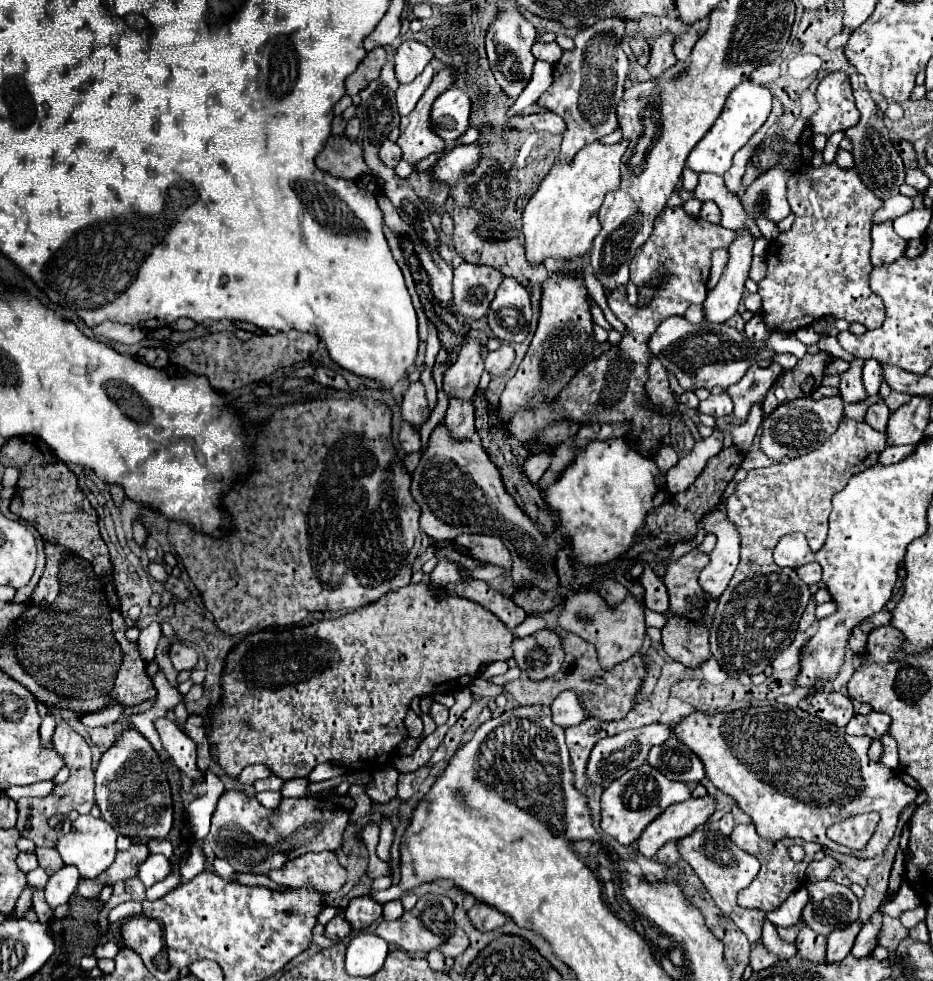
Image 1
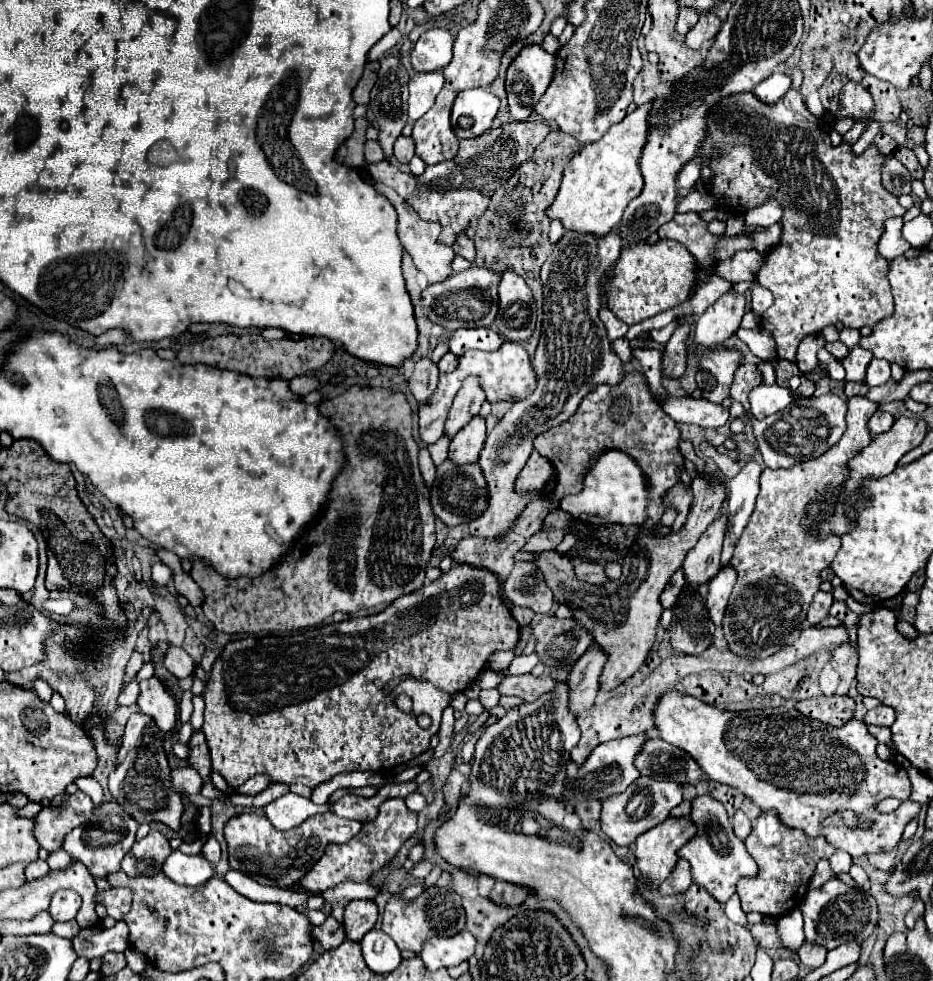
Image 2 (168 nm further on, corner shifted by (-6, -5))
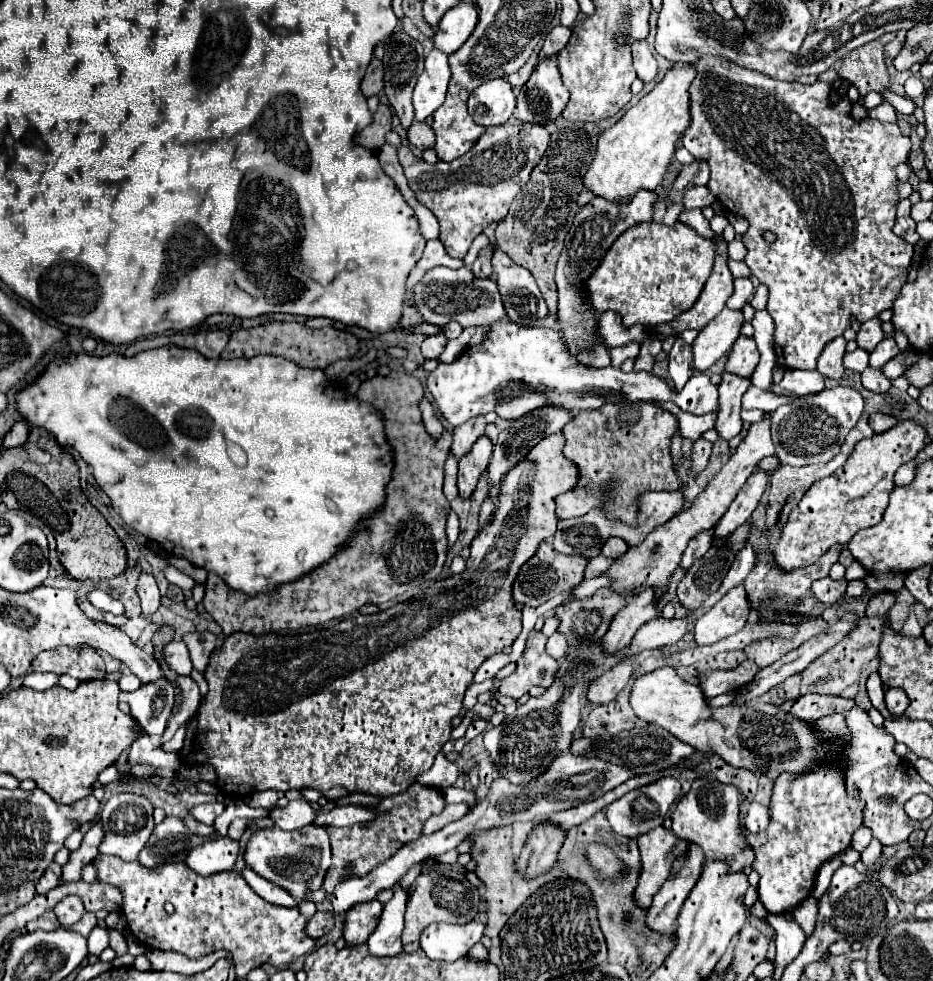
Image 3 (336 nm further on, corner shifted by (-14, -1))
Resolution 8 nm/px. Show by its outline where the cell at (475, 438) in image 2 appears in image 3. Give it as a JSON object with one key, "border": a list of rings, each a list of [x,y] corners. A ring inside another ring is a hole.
{"border":[[[482,435],[472,445],[472,449],[458,461],[458,491],[462,499],[472,497],[478,477],[486,471],[486,465],[490,463],[490,453],[492,453],[492,441],[488,435]]]}

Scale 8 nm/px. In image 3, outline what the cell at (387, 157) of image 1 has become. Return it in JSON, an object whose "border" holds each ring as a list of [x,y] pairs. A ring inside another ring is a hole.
{"border":[[[416,121],[408,129],[408,141],[410,141],[410,145],[414,145],[420,151],[432,149],[434,147],[434,131],[432,131],[430,125]]]}

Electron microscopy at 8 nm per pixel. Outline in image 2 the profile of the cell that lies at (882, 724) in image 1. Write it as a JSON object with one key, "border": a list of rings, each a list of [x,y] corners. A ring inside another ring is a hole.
{"border":[[[878,705],[876,709],[868,711],[864,717],[866,725],[882,725],[882,727],[890,727],[894,723],[894,709],[888,705]]]}

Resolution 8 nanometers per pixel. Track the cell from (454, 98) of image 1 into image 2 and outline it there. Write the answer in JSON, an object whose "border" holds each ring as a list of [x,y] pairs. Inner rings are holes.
{"border":[[[484,89],[460,91],[452,107],[452,127],[458,139],[470,139],[492,129],[492,121],[500,109],[500,99]]]}

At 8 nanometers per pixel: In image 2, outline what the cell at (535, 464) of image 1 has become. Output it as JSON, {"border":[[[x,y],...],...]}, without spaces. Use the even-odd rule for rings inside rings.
{"border":[[[610,231],[606,237],[590,237],[590,233],[564,233],[554,245],[552,255],[544,261],[544,321],[542,337],[532,359],[538,375],[538,387],[528,399],[516,401],[486,437],[478,465],[486,477],[488,505],[486,513],[468,525],[470,533],[476,537],[504,533],[522,509],[536,497],[534,493],[518,495],[514,491],[516,477],[534,449],[534,437],[568,421],[576,413],[580,401],[594,391],[598,383],[618,385],[618,381],[626,375],[622,359],[610,351],[604,323],[598,317],[602,307],[602,281],[610,275],[620,249],[622,239],[618,237],[618,231]]]}

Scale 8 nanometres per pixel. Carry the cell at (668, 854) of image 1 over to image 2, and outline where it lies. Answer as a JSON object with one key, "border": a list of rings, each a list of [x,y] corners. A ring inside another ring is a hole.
{"border":[[[680,859],[676,869],[670,873],[670,877],[658,887],[660,895],[668,897],[668,895],[680,895],[684,893],[688,887],[692,885],[692,873],[690,873],[690,863]]]}

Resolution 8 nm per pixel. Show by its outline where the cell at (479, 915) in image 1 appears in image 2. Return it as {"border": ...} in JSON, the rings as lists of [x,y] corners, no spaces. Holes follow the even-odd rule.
{"border":[[[498,881],[490,893],[490,899],[494,899],[500,905],[520,905],[530,889],[522,889],[520,885],[510,885],[508,881]]]}

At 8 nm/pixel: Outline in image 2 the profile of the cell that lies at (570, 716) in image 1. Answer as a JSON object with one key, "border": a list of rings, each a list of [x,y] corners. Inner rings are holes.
{"border":[[[592,645],[574,665],[568,675],[568,683],[572,687],[570,693],[570,711],[582,713],[584,709],[590,709],[594,705],[594,699],[598,695],[598,677],[604,669],[606,653]]]}

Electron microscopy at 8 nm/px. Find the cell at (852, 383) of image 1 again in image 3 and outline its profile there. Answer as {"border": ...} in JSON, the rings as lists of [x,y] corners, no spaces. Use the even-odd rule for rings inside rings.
{"border":[[[870,319],[866,323],[862,323],[858,335],[856,335],[856,345],[858,349],[864,349],[868,353],[874,351],[874,347],[884,339],[884,333],[880,329],[880,321],[878,319]]]}

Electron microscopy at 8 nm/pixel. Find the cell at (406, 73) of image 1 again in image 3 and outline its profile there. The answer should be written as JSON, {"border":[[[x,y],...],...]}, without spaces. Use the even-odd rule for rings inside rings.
{"border":[[[458,3],[440,21],[438,31],[432,39],[434,47],[446,55],[452,55],[474,31],[478,21],[478,9],[474,3]]]}

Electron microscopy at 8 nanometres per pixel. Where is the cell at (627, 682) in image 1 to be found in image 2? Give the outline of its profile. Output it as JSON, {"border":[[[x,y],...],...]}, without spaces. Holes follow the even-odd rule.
{"border":[[[524,673],[524,675],[506,675],[500,681],[498,691],[500,695],[518,695],[524,701],[536,701],[540,695],[550,693],[554,685],[556,679],[552,675],[534,677],[532,673]]]}

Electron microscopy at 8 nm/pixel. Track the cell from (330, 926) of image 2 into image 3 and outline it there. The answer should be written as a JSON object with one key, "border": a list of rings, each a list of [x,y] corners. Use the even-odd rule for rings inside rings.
{"border":[[[316,911],[316,915],[306,925],[306,933],[310,937],[314,937],[314,939],[320,939],[322,935],[326,935],[334,927],[334,921],[336,919],[334,919],[334,913],[332,911],[326,911],[326,913]]]}

